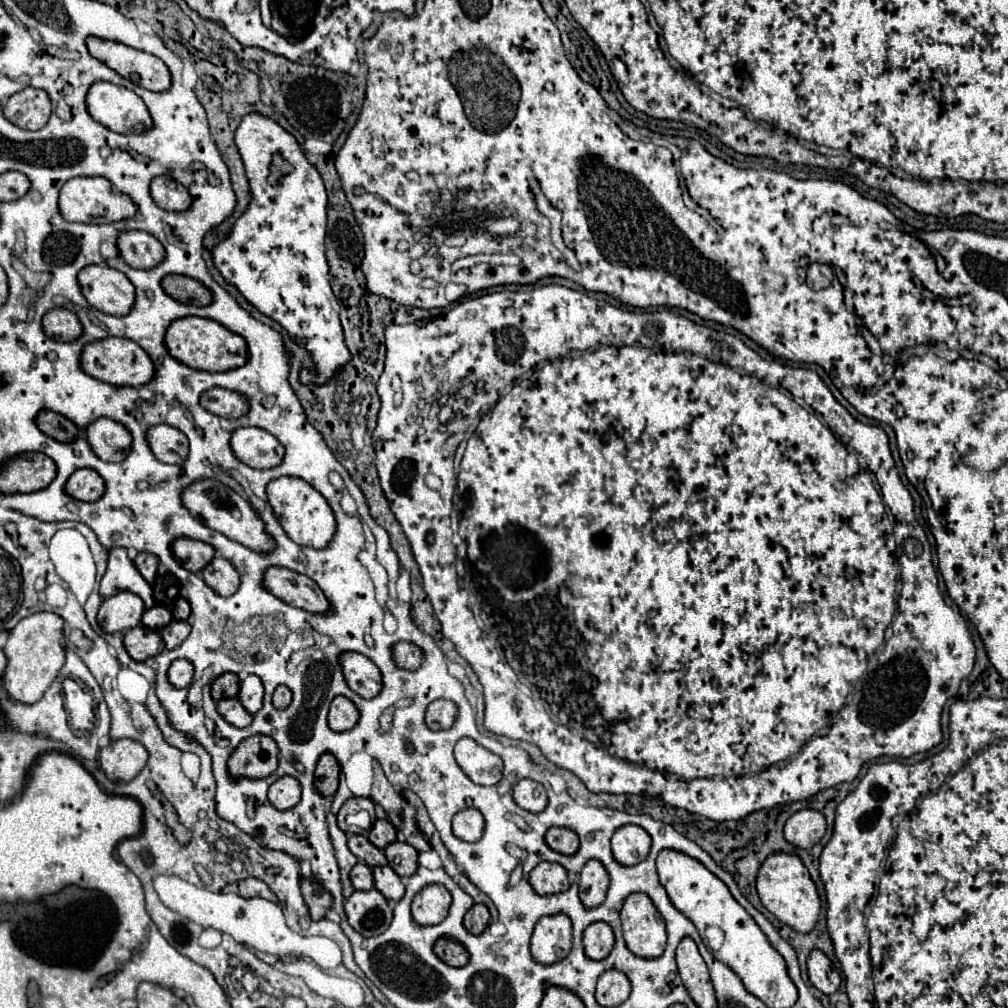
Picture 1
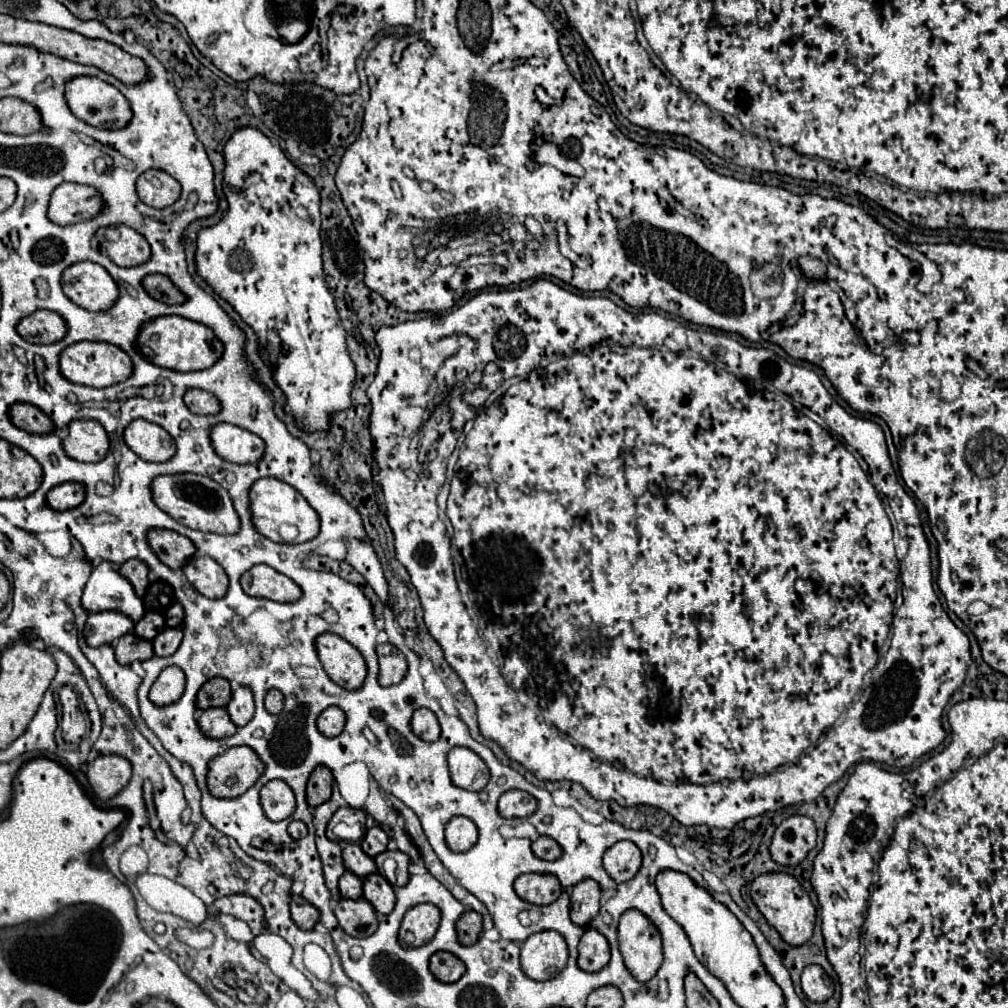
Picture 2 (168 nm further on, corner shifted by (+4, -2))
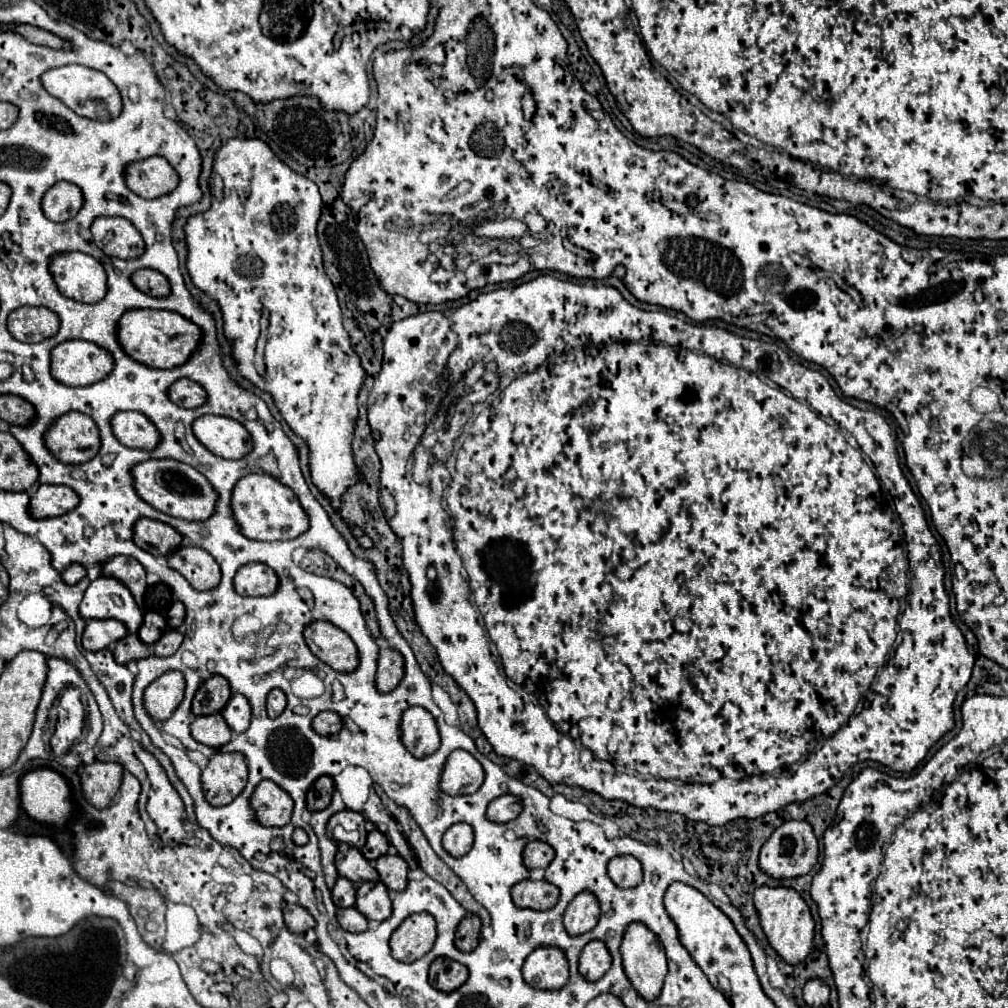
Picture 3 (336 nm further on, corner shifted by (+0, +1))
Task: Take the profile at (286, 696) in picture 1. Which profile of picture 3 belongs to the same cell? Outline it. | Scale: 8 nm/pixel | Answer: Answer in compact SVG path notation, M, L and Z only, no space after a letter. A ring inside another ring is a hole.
M273 689L269 695L267 695L267 713L269 717L277 717L283 713L287 705L287 699L285 699L285 693L281 689Z

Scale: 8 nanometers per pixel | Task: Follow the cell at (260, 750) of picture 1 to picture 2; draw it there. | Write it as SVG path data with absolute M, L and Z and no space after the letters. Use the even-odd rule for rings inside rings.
M235 746L209 762L207 788L215 798L237 798L263 774L263 762L247 746Z

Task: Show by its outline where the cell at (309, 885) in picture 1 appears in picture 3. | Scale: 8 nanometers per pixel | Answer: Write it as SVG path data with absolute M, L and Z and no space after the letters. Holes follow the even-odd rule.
M297 903L287 905L287 907L283 909L283 917L285 917L287 927L289 927L293 933L305 933L307 929L315 927L313 915L311 915L305 907L301 907L301 905L297 905Z

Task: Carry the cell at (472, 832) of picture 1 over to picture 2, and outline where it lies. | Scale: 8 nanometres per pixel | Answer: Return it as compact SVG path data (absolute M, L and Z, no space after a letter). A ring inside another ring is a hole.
M457 816L445 826L445 842L453 852L467 852L477 842L477 826L469 818Z

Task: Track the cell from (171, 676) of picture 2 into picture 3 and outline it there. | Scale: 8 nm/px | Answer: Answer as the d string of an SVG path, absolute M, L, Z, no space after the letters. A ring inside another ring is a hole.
M167 671L155 679L143 695L147 713L155 721L165 721L179 707L185 691L185 677L181 671Z

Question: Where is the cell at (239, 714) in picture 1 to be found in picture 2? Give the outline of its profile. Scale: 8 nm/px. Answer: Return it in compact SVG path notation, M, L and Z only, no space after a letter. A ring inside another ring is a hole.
M209 708L201 714L201 718L197 720L201 732L207 736L207 738L229 738L237 732L237 726L231 722L229 714L225 708Z

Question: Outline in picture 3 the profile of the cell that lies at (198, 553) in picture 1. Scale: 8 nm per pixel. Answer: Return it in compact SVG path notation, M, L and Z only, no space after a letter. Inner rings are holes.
M139 519L133 527L133 541L151 555L171 555L181 547L183 535L171 525L155 519Z

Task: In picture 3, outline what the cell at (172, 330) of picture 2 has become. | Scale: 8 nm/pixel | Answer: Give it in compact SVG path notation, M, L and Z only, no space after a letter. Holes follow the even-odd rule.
M133 309L119 321L119 343L135 361L155 369L175 369L189 361L203 341L203 329L173 311Z

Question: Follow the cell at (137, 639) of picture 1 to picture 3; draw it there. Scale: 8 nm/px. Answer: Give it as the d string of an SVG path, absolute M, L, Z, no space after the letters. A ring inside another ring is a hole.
M127 635L125 639L117 641L113 657L117 663L127 665L129 661L139 661L139 659L149 657L149 647L145 643L141 643L141 639L137 635Z

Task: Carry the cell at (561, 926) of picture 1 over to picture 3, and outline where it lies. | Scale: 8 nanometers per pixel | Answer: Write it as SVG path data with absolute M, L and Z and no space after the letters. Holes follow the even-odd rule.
M537 947L525 959L523 979L539 989L561 989L569 979L569 963L559 947Z

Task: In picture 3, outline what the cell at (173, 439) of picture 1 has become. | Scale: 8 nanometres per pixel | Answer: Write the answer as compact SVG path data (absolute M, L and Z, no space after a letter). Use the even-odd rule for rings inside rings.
M121 411L121 413L117 413L111 419L111 425L113 425L115 437L125 447L153 451L161 441L159 429L143 413L137 413L137 411Z

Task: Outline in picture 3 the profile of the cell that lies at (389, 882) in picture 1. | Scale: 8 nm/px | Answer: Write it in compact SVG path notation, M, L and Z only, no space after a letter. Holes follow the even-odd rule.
M365 881L357 887L355 907L367 919L377 919L377 921L385 921L393 913L389 889L381 881Z

